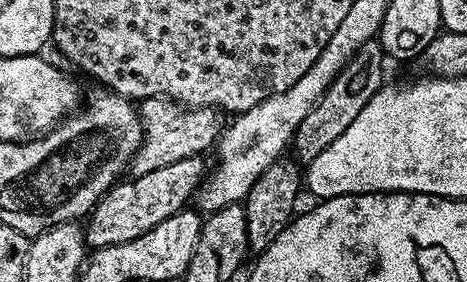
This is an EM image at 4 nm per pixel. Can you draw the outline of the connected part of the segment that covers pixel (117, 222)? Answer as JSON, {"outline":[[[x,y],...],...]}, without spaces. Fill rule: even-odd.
{"outline":[[[203,156],[181,158],[181,162],[161,166],[158,170],[149,170],[149,174],[120,179],[96,202],[86,221],[85,243],[88,249],[133,242],[133,238],[141,238],[141,234],[153,230],[157,222],[165,222],[165,218],[173,218],[173,214],[184,211],[190,205],[187,204],[190,200],[192,203],[193,197],[199,191],[199,185],[205,179],[203,162]]]}

